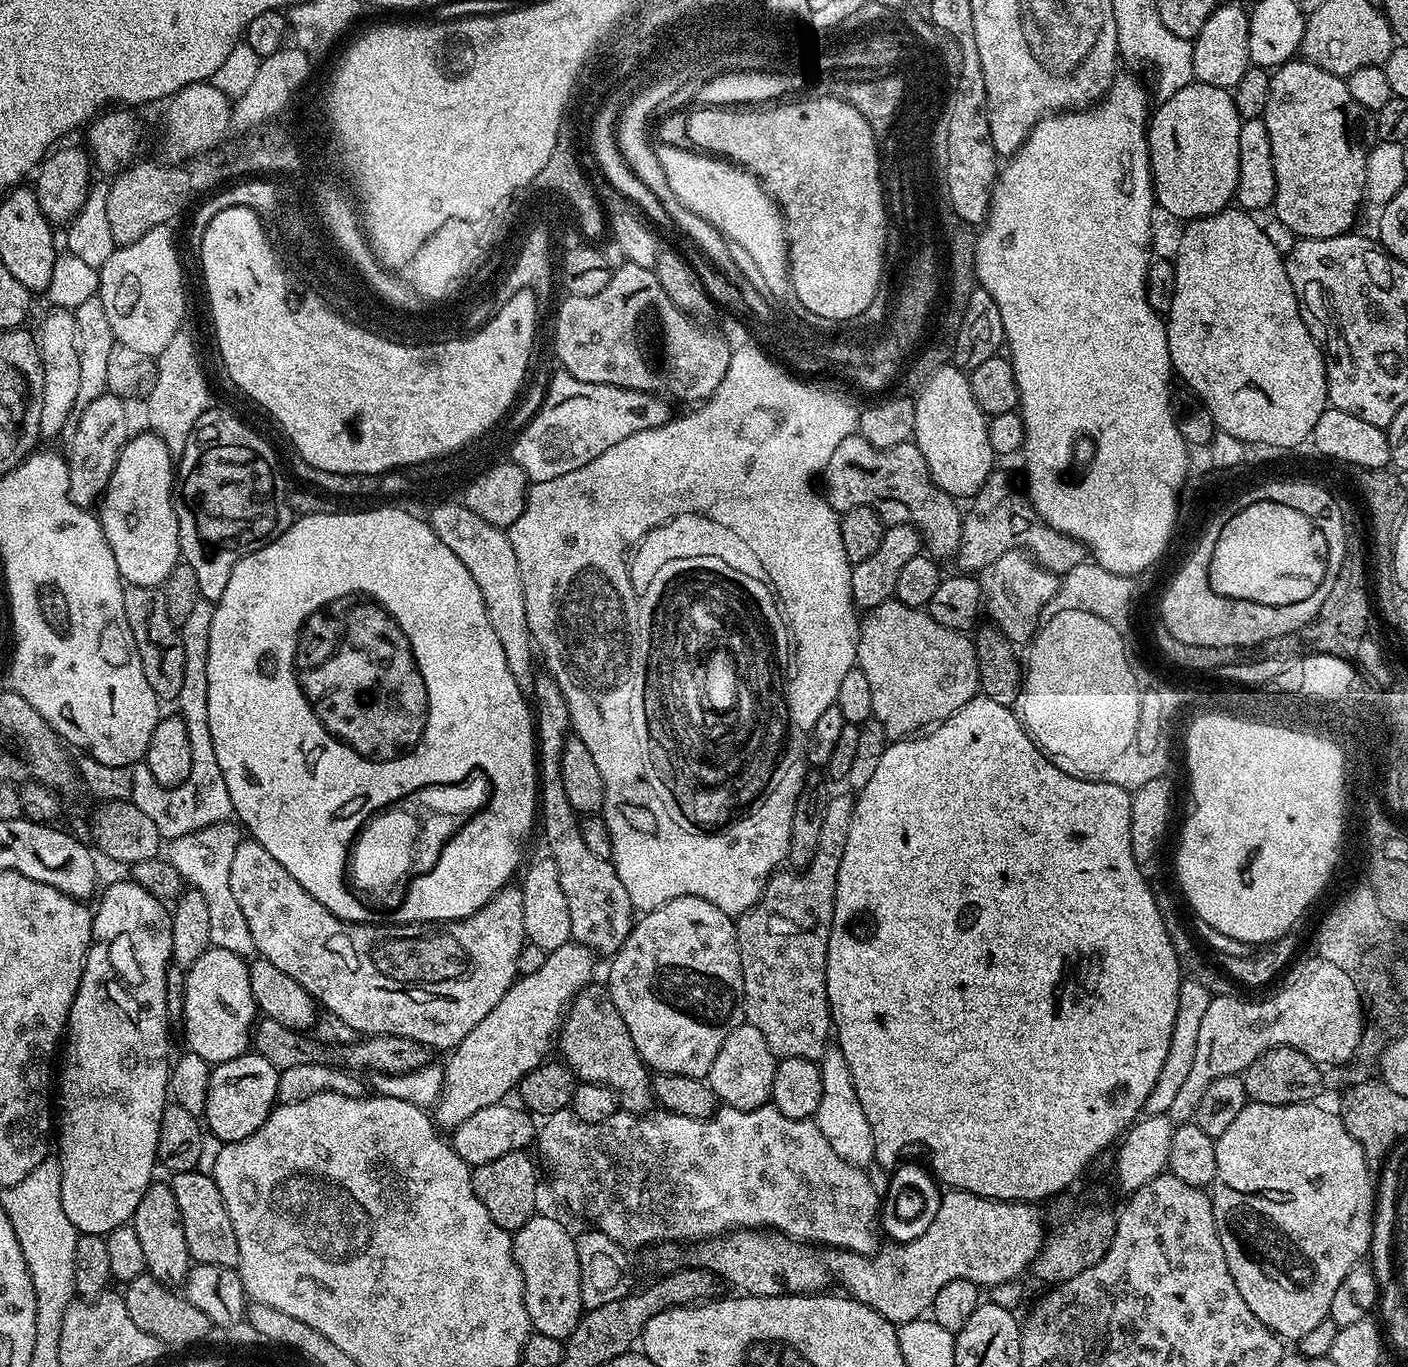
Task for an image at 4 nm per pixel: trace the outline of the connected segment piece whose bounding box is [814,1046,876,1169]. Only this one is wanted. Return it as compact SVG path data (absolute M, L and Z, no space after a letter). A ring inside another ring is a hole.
M836 1046L829 1047L818 1063L822 1074L822 1102L818 1102L814 1117L818 1130L822 1130L822 1135L825 1136L826 1142L830 1142L834 1154L838 1154L856 1168L867 1169L876 1158L874 1134L870 1134L870 1122L866 1122L862 1102L858 1102L858 1090L854 1090L850 1066Z

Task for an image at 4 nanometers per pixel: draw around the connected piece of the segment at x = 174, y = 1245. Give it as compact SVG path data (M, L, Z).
M153 1182L148 1185L146 1194L142 1194L142 1202L138 1202L138 1210L134 1210L130 1226L138 1234L147 1275L161 1280L166 1286L183 1285L188 1276L190 1257L186 1234L182 1230L182 1213L178 1210L171 1183Z

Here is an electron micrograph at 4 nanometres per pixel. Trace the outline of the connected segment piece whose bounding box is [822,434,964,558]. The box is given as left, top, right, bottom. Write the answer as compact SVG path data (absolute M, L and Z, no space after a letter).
M858 434L842 438L830 462L822 473L822 492L837 514L851 508L866 506L879 514L885 525L908 524L920 534L923 547L933 557L955 557L960 551L960 535L964 517L962 508L950 494L946 494L928 473L926 458L914 442L893 448L875 448Z

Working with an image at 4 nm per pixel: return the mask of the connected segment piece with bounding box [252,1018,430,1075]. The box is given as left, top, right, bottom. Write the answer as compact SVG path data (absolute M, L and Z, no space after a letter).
M264 1018L255 1025L252 1044L256 1055L266 1058L266 1062L270 1062L270 1066L274 1066L277 1072L290 1070L290 1066L331 1064L343 1066L356 1074L366 1072L366 1074L404 1075L430 1064L428 1058L430 1049L425 1044L401 1036L364 1036L356 1038L353 1044L336 1044L333 1048L323 1048L318 1041L311 1040L310 1036L303 1031L296 1031Z

